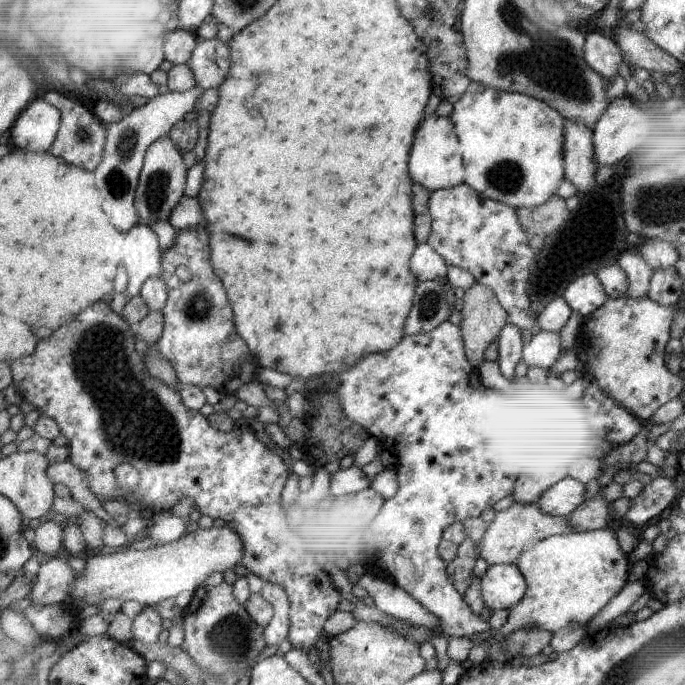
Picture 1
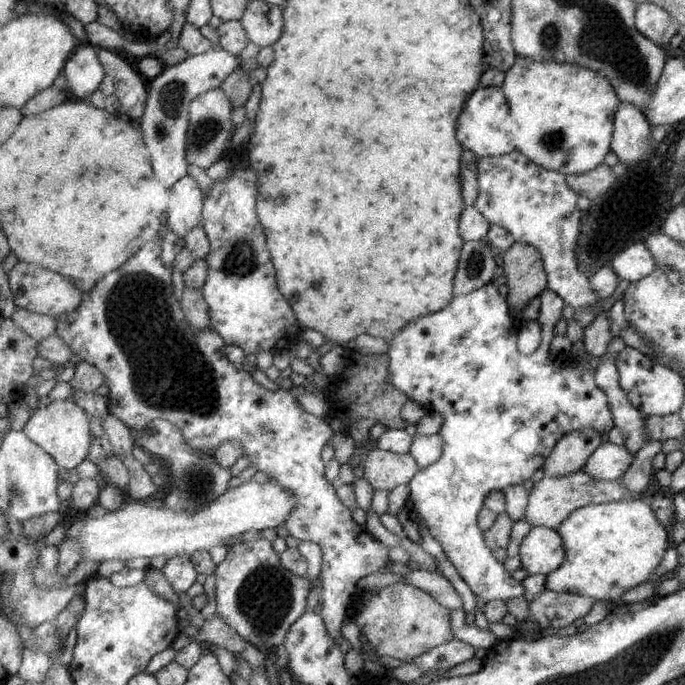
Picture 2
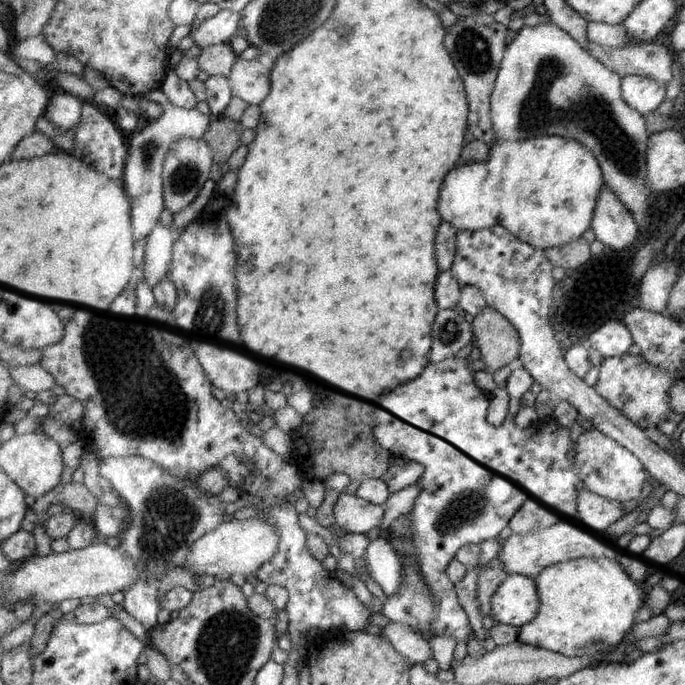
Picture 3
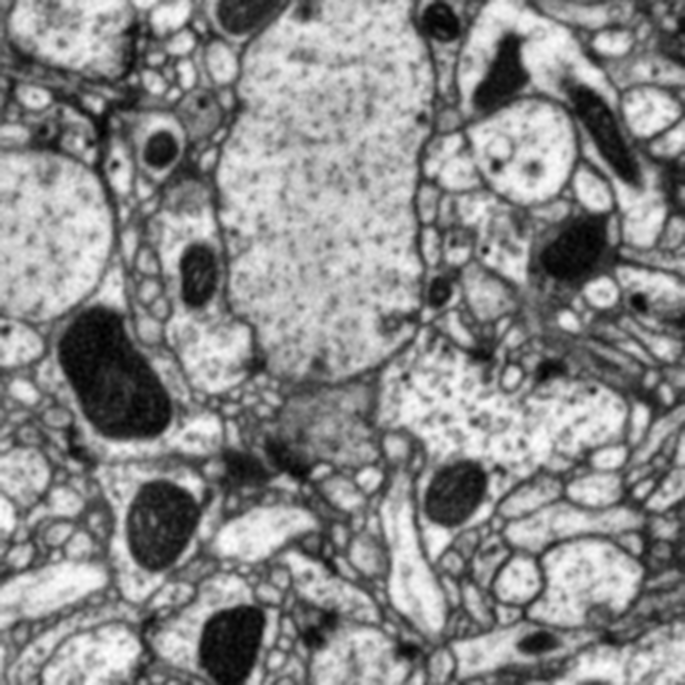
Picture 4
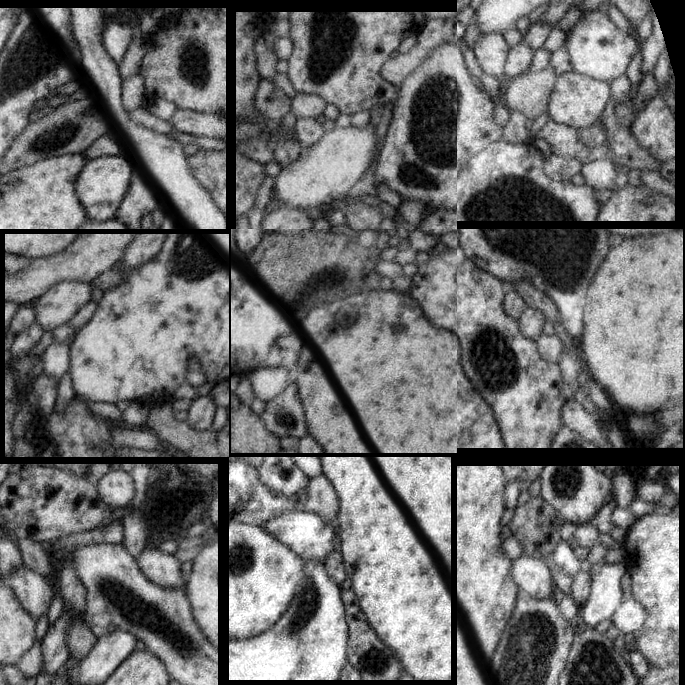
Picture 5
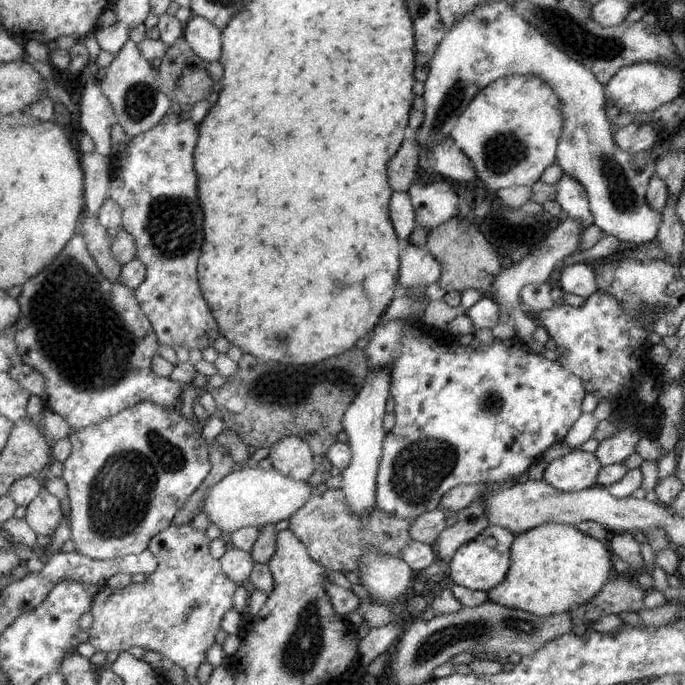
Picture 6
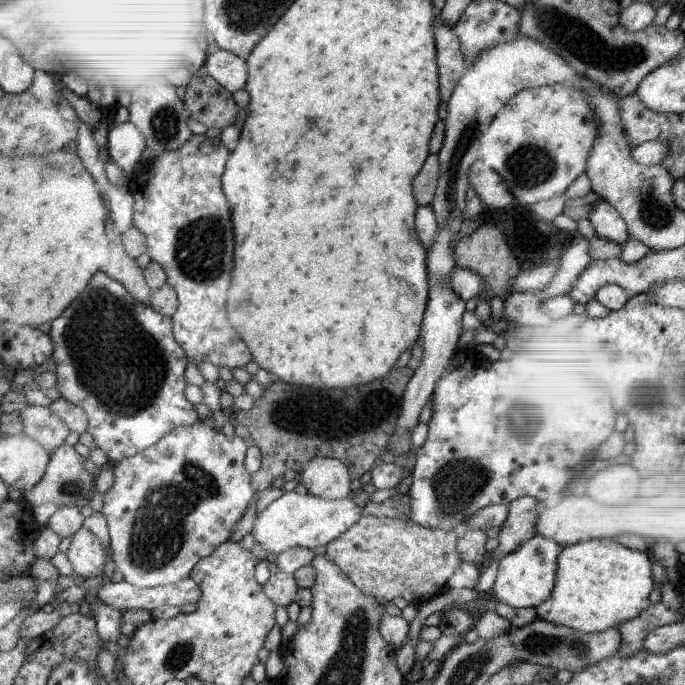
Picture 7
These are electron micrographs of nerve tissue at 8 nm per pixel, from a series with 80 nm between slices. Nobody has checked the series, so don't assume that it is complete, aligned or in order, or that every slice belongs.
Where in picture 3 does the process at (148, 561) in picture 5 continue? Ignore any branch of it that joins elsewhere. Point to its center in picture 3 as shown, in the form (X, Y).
(614, 223)

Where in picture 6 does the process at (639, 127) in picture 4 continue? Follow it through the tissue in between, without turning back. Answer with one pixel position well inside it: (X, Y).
(640, 89)

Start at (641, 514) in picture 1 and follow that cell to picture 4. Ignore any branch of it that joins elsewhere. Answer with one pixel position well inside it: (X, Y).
(677, 484)

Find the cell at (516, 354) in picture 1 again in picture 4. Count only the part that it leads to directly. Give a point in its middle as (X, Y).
(480, 443)

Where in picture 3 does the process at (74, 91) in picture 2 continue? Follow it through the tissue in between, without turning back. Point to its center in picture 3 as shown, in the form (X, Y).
(66, 110)

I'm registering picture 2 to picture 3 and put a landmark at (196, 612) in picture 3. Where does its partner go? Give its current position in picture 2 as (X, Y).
(232, 567)

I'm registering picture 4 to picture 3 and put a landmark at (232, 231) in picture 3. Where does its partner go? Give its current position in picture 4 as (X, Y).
(212, 208)

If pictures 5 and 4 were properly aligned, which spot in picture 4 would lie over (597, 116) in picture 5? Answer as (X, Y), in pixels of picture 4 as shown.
(9, 448)

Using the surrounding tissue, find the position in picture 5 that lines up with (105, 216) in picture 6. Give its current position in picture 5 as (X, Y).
(561, 348)

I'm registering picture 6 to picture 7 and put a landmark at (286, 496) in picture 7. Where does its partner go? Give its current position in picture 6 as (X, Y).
(248, 470)

